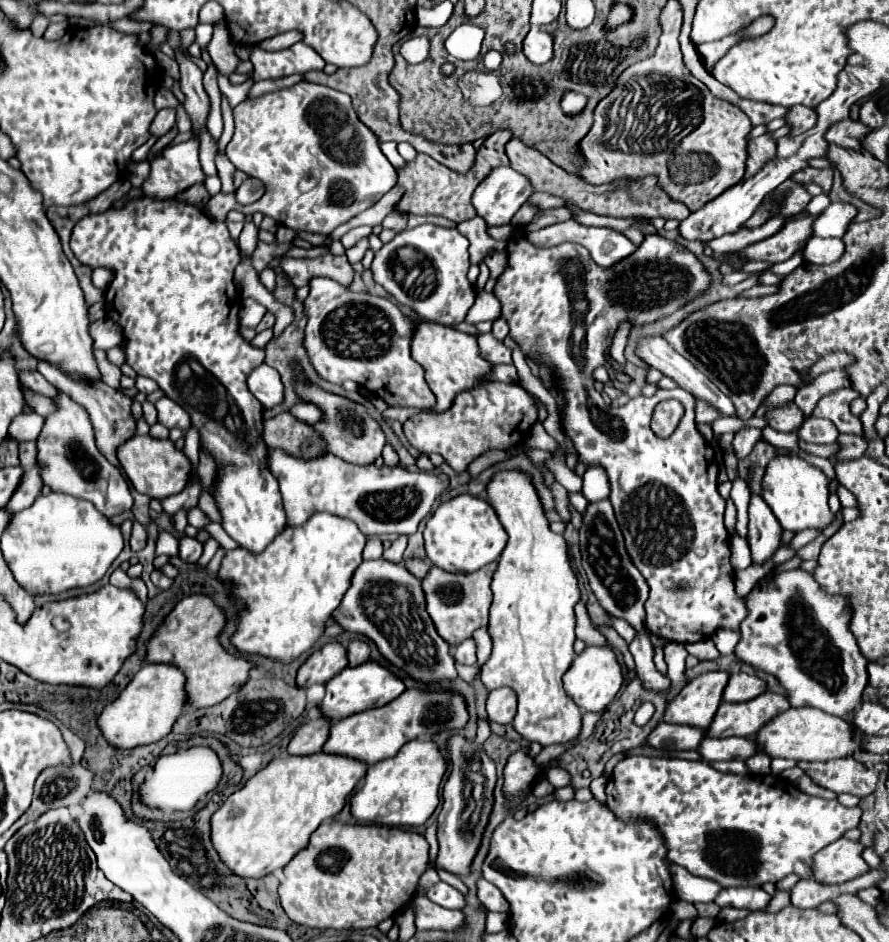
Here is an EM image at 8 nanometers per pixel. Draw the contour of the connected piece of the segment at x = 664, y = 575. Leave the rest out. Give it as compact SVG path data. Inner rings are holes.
M658 233L646 235L642 245L632 255L612 267L598 267L590 253L576 243L562 243L550 249L506 247L506 253L506 271L498 277L494 287L494 295L502 303L502 317L508 321L510 337L524 351L526 359L542 363L552 371L558 397L562 399L562 413L566 419L564 427L578 451L578 461L586 467L600 465L608 473L608 499L624 533L626 549L650 585L650 597L644 605L646 629L674 643L708 639L714 631L718 631L718 627L736 629L746 617L746 607L734 593L734 571L728 549L730 533L722 521L726 501L718 493L718 465L714 461L714 449L706 443L694 423L694 397L682 389L658 389L652 397L639 395L631 399L634 403L612 407L604 405L600 393L594 389L592 377L596 367L608 363L612 337L622 323L628 321L632 327L642 327L672 315L712 287L710 273L692 251ZM664 399L678 399L686 409L678 429L670 437L658 437L650 427L652 411Z

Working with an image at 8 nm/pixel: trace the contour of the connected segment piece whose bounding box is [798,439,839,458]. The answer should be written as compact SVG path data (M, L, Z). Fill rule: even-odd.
M798 439L798 445L804 452L824 458L831 457L839 449L837 442L830 445L817 445L806 443L805 441Z

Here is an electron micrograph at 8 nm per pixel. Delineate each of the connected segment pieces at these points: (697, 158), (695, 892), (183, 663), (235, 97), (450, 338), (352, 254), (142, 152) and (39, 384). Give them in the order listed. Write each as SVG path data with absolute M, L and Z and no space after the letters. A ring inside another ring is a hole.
M678 1L666 3L660 13L660 27L662 35L656 53L628 67L616 87L596 105L594 125L578 143L584 157L578 177L586 183L600 185L618 177L636 179L656 175L658 185L670 197L682 201L690 211L698 211L698 207L742 179L746 167L746 135L752 123L736 105L710 95L708 87L686 69L678 45L678 31L682 27ZM680 83L694 85L696 97L674 97Z
M672 864L670 873L674 879L675 896L688 903L710 903L722 889L718 883L692 875L680 865Z
M206 595L184 597L158 625L156 633L146 641L144 663L174 665L186 675L186 705L192 709L204 709L220 703L248 679L252 663L242 657L226 653L218 643L218 633L224 627L224 613Z
M218 73L218 86L220 92L226 97L231 108L235 108L238 104L247 98L249 89L254 84L254 80L250 77L242 84L232 85L228 77Z
M438 323L416 325L412 355L424 367L426 381L430 383L430 389L436 395L436 407L432 411L446 411L446 407L450 407L450 403L454 401L454 395L464 389L476 387L480 379L490 377L490 373L494 371L494 365L480 355L480 347L474 335Z
M364 237L364 239L360 239L354 247L350 247L348 251L345 251L346 257L350 263L356 263L356 261L360 261L362 257L364 257L364 253L366 253L366 249L368 249L368 237Z
M151 136L150 139L144 143L144 145L140 146L134 153L132 154L132 162L140 162L147 159L147 155L150 152L152 146L156 143L158 137Z
M24 369L20 373L20 385L24 389L30 389L34 393L40 393L40 395L46 395L46 397L56 397L58 391L54 389L52 383L48 383L38 371L30 371L30 369Z

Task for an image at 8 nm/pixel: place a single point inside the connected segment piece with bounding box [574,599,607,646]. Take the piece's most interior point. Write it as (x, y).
(584, 630)

